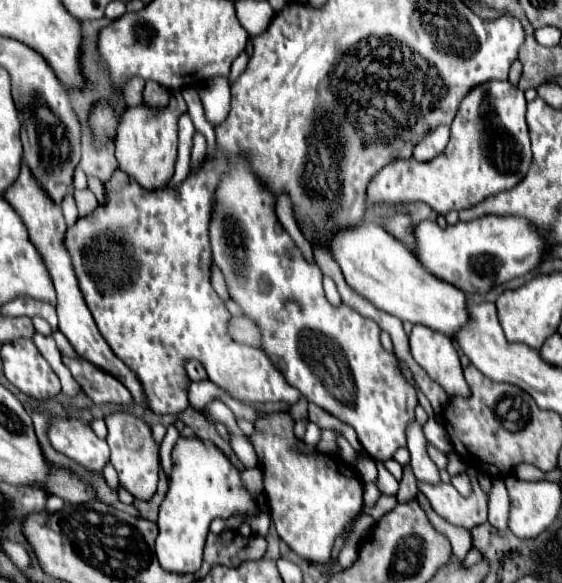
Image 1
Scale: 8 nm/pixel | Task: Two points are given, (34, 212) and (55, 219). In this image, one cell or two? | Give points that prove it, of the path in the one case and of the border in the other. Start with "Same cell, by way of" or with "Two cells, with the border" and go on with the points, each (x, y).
Same cell, by way of (44, 218)

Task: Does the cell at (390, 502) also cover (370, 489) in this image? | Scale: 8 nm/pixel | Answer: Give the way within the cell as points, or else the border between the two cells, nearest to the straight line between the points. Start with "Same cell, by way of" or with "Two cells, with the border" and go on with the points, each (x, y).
Two cells, with the border (363, 507), (374, 507), (374, 505), (376, 505), (376, 503), (380, 500), (380, 497), (382, 497), (383, 494)

